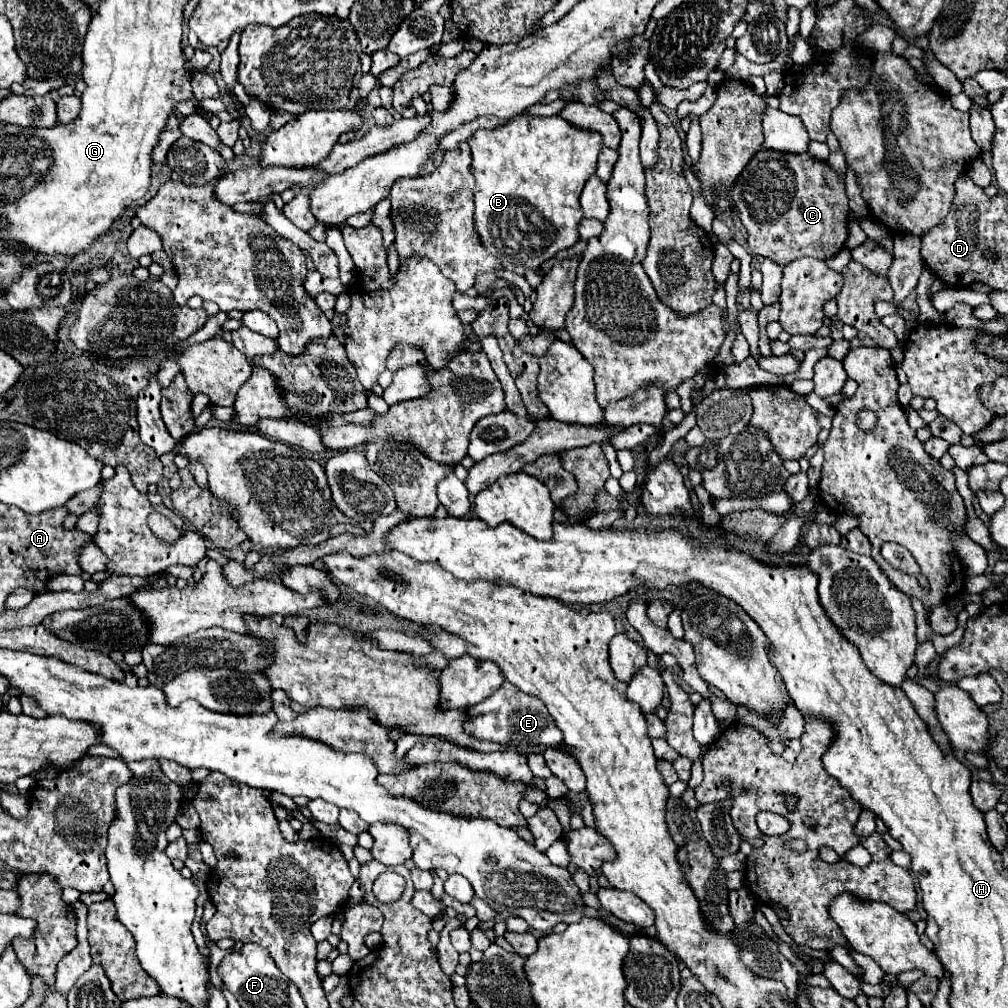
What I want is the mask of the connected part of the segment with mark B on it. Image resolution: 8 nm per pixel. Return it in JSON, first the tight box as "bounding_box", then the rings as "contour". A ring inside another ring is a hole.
{"bounding_box":[467,114,603,274],"contour":[[[519,114],[513,122],[497,128],[481,128],[467,140],[471,148],[471,174],[475,176],[475,222],[485,248],[503,262],[505,270],[525,274],[547,262],[559,250],[571,248],[579,240],[577,224],[583,218],[579,196],[585,182],[595,174],[597,154],[603,146],[601,134],[577,128],[559,116]],[[501,224],[509,230],[509,244],[501,244]]]}

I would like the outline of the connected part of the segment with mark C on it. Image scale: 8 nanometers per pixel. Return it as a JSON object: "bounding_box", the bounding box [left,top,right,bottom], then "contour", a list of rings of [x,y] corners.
{"bounding_box":[725,148,849,266],"contour":[[[763,148],[725,192],[747,230],[751,252],[757,256],[785,266],[801,256],[829,260],[845,246],[849,234],[845,182],[837,178],[827,162],[811,154],[777,154]]]}

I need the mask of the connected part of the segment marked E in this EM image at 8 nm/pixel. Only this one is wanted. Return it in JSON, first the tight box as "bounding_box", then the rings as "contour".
{"bounding_box":[465,682,561,752],"contour":[[[505,682],[487,700],[469,708],[467,712],[469,712],[469,720],[465,722],[465,732],[477,740],[497,742],[501,746],[515,748],[517,752],[519,750],[525,752],[529,746],[561,744],[561,730],[557,730],[557,726],[553,726],[553,720],[549,718],[545,704],[539,698],[517,692],[517,688],[511,686],[509,682]]]}

